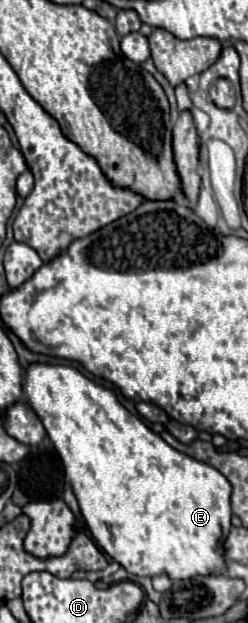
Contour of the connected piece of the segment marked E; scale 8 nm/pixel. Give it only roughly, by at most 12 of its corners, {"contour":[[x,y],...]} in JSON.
{"contour":[[76,367],[22,395],[104,553],[226,571],[232,487]]}

